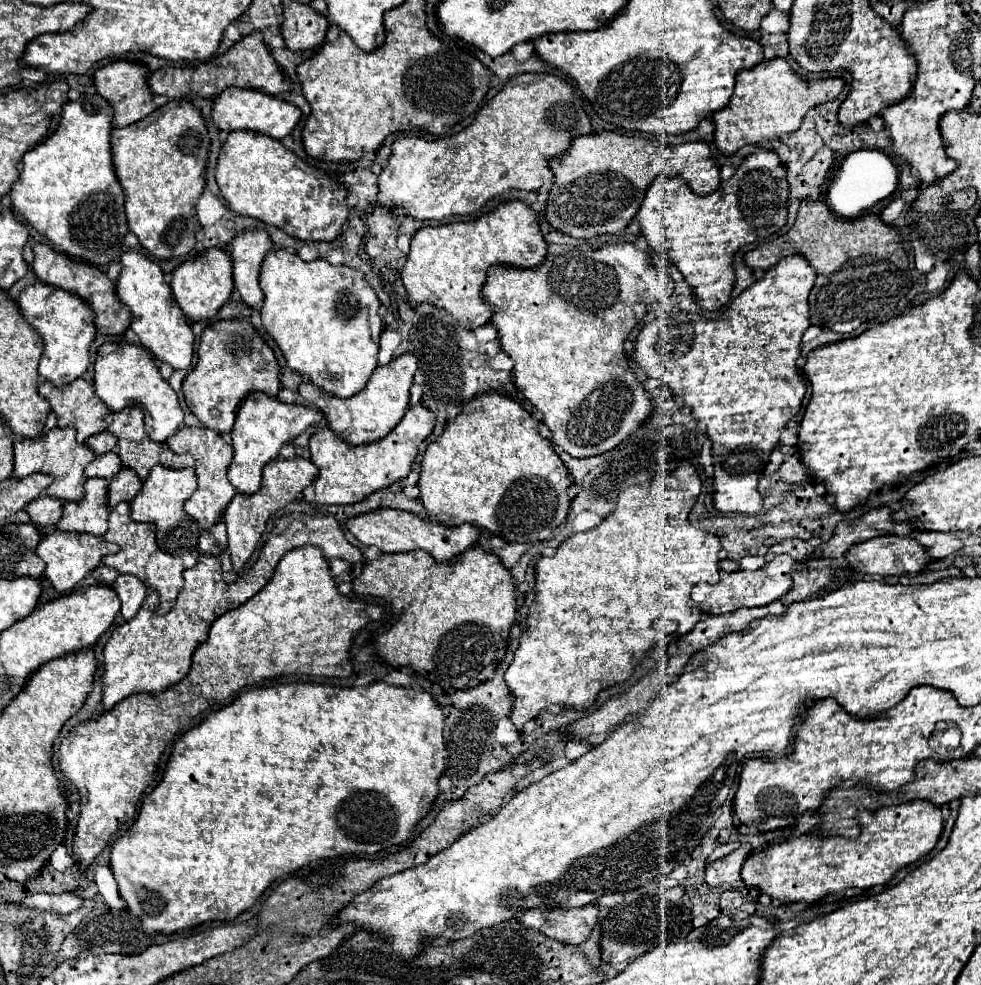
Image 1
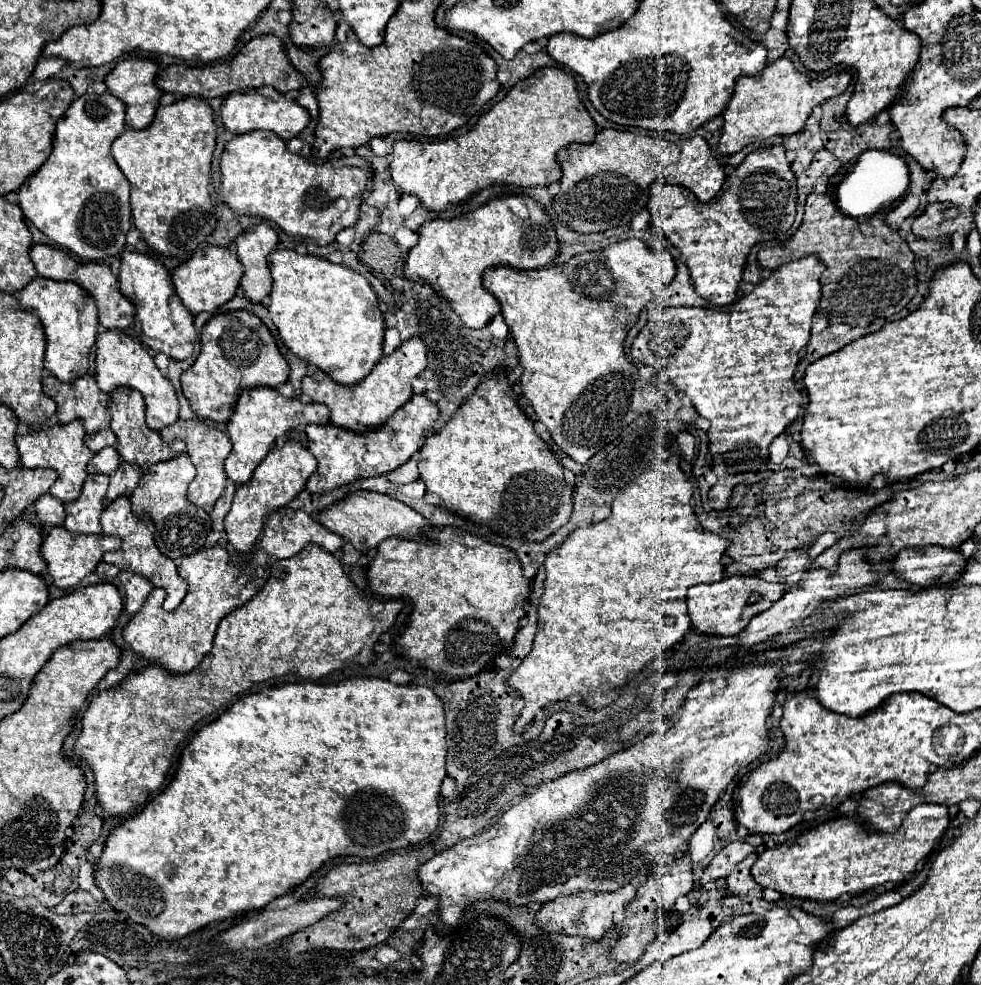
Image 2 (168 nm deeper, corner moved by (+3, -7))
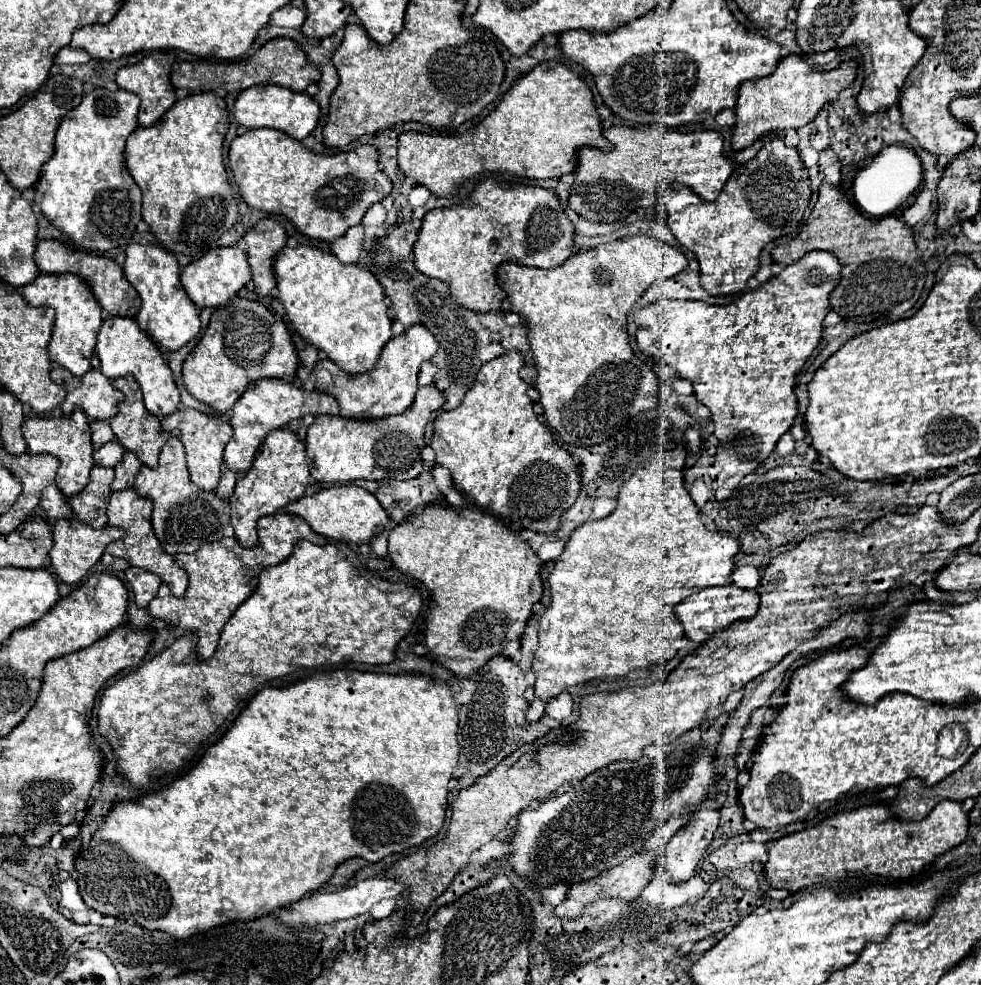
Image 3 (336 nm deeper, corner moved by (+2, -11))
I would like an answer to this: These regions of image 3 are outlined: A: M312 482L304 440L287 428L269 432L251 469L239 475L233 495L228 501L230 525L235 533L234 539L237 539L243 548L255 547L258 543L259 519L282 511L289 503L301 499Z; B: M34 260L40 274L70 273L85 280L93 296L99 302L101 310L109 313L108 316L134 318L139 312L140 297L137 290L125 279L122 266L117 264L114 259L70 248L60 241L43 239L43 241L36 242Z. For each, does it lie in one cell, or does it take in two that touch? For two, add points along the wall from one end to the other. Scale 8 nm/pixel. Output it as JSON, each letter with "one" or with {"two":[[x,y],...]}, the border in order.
{"A":"one","B":"one"}

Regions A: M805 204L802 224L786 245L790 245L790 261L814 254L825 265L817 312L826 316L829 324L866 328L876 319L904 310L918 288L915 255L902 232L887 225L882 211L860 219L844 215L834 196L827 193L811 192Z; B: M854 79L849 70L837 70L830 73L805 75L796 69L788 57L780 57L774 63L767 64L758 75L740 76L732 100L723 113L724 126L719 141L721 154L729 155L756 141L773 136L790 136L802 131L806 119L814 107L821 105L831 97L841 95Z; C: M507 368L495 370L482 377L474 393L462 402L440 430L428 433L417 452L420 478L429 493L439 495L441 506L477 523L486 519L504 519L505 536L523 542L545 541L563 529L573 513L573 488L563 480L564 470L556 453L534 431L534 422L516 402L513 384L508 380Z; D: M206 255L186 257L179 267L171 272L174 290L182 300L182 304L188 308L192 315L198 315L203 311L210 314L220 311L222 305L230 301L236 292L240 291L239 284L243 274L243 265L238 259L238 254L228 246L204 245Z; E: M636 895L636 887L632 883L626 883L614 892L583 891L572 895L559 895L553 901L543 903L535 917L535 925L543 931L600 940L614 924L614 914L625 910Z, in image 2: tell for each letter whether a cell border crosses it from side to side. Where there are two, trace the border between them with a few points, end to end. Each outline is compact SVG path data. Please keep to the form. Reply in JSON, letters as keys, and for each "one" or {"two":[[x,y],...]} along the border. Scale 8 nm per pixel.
{"A":"one","B":"one","C":"one","D":"one","E":"one"}

